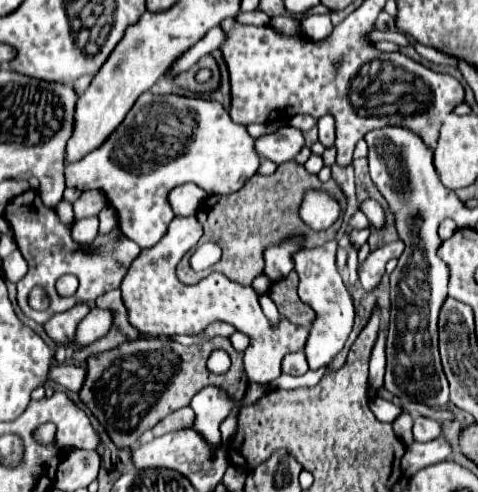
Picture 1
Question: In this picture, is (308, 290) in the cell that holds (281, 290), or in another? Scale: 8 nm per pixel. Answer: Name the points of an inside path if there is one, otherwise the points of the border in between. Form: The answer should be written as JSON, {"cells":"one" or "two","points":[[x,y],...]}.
{"cells":"two","points":[[295,270],[299,277],[298,295],[315,313],[314,320],[309,327]]}

